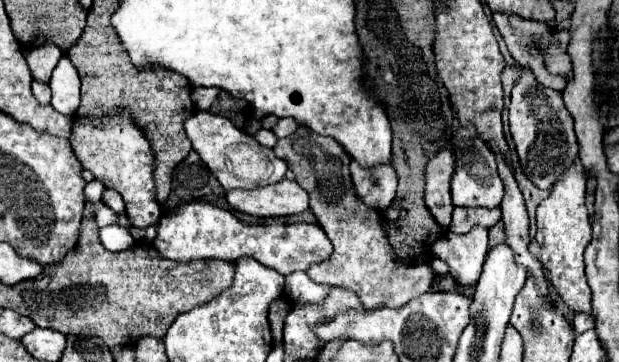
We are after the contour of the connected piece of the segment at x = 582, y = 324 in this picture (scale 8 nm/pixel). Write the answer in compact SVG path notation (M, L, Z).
M577 312L575 320L573 320L573 328L577 334L591 330L591 328L595 328L595 318L591 316L591 312Z

